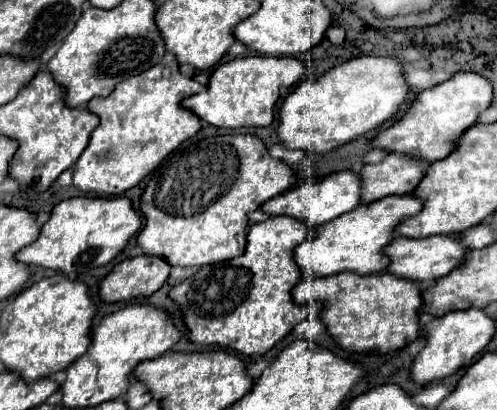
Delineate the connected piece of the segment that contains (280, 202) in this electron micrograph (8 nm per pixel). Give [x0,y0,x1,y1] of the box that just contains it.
[260,171,360,227]

